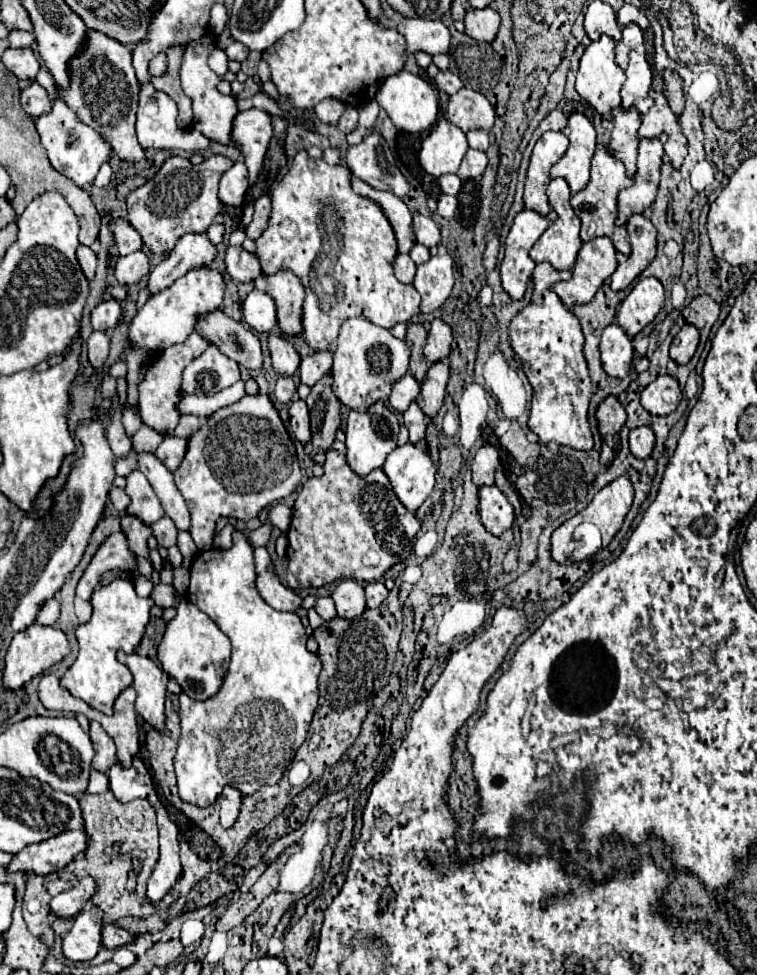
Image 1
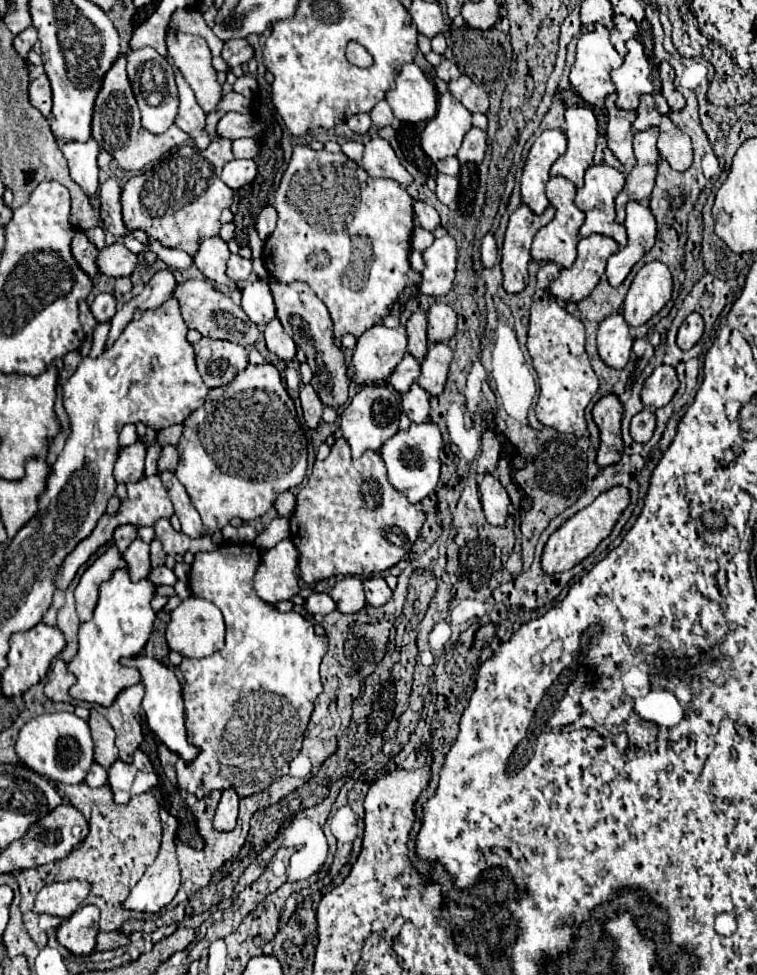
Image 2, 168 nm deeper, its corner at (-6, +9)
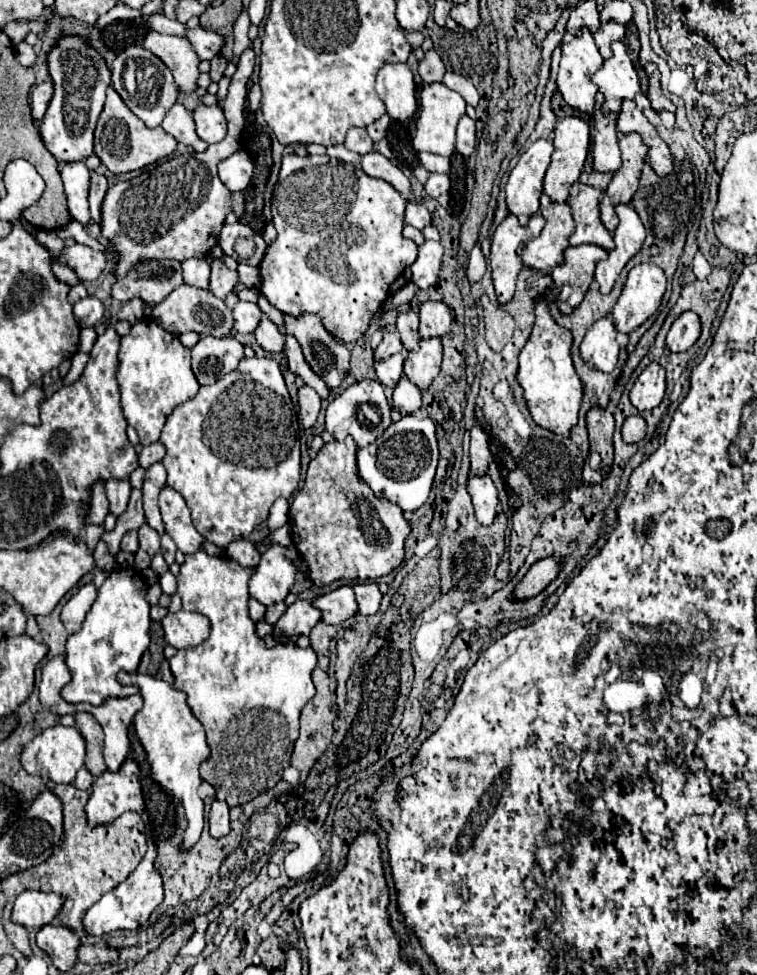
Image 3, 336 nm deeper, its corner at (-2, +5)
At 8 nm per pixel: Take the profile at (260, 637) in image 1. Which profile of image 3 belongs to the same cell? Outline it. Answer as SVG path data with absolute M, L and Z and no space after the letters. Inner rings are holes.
M205 551L185 557L177 577L177 593L183 599L183 611L199 611L211 619L211 635L201 645L177 651L177 655L169 659L175 675L173 687L187 693L191 713L207 733L211 757L201 765L201 779L209 781L217 791L217 799L225 801L229 807L255 799L283 777L283 771L291 765L291 745L295 737L299 737L299 713L303 705L315 697L311 673L317 665L317 653L311 647L299 647L295 641L269 647L265 639L257 635L255 621L249 615L247 581L251 573L251 567L243 567L235 559L209 557Z

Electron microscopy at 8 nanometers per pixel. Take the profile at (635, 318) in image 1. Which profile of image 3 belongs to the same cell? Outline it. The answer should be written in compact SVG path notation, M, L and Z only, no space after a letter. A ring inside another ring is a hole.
M641 263L629 271L623 293L613 307L613 321L619 333L635 331L659 309L665 283L663 269L653 263Z

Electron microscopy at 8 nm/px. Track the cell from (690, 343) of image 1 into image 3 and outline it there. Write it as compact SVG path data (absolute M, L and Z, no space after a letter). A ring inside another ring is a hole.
M685 311L671 325L669 335L667 335L667 347L673 353L683 353L699 339L699 335L701 335L699 317L693 311Z

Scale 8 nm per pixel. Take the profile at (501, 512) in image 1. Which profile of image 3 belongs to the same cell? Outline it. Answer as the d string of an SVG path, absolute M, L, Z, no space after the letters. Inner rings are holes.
M489 475L471 477L467 481L467 491L469 491L471 499L473 499L477 521L481 525L491 525L495 521L495 517L497 517L497 505L499 505L497 489L495 489L491 477Z

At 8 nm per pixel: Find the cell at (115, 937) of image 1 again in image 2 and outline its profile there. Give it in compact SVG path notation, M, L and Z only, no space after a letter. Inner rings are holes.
M115 931L115 933L99 933L95 951L109 951L109 949L125 947L125 945L129 945L129 937L119 933L119 931Z

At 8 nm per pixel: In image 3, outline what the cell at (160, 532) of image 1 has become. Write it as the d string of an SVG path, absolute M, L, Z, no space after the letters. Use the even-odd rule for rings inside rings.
M145 523L145 525L139 527L139 545L141 545L141 549L145 549L145 551L153 557L153 555L159 553L159 547L161 547L161 535Z

